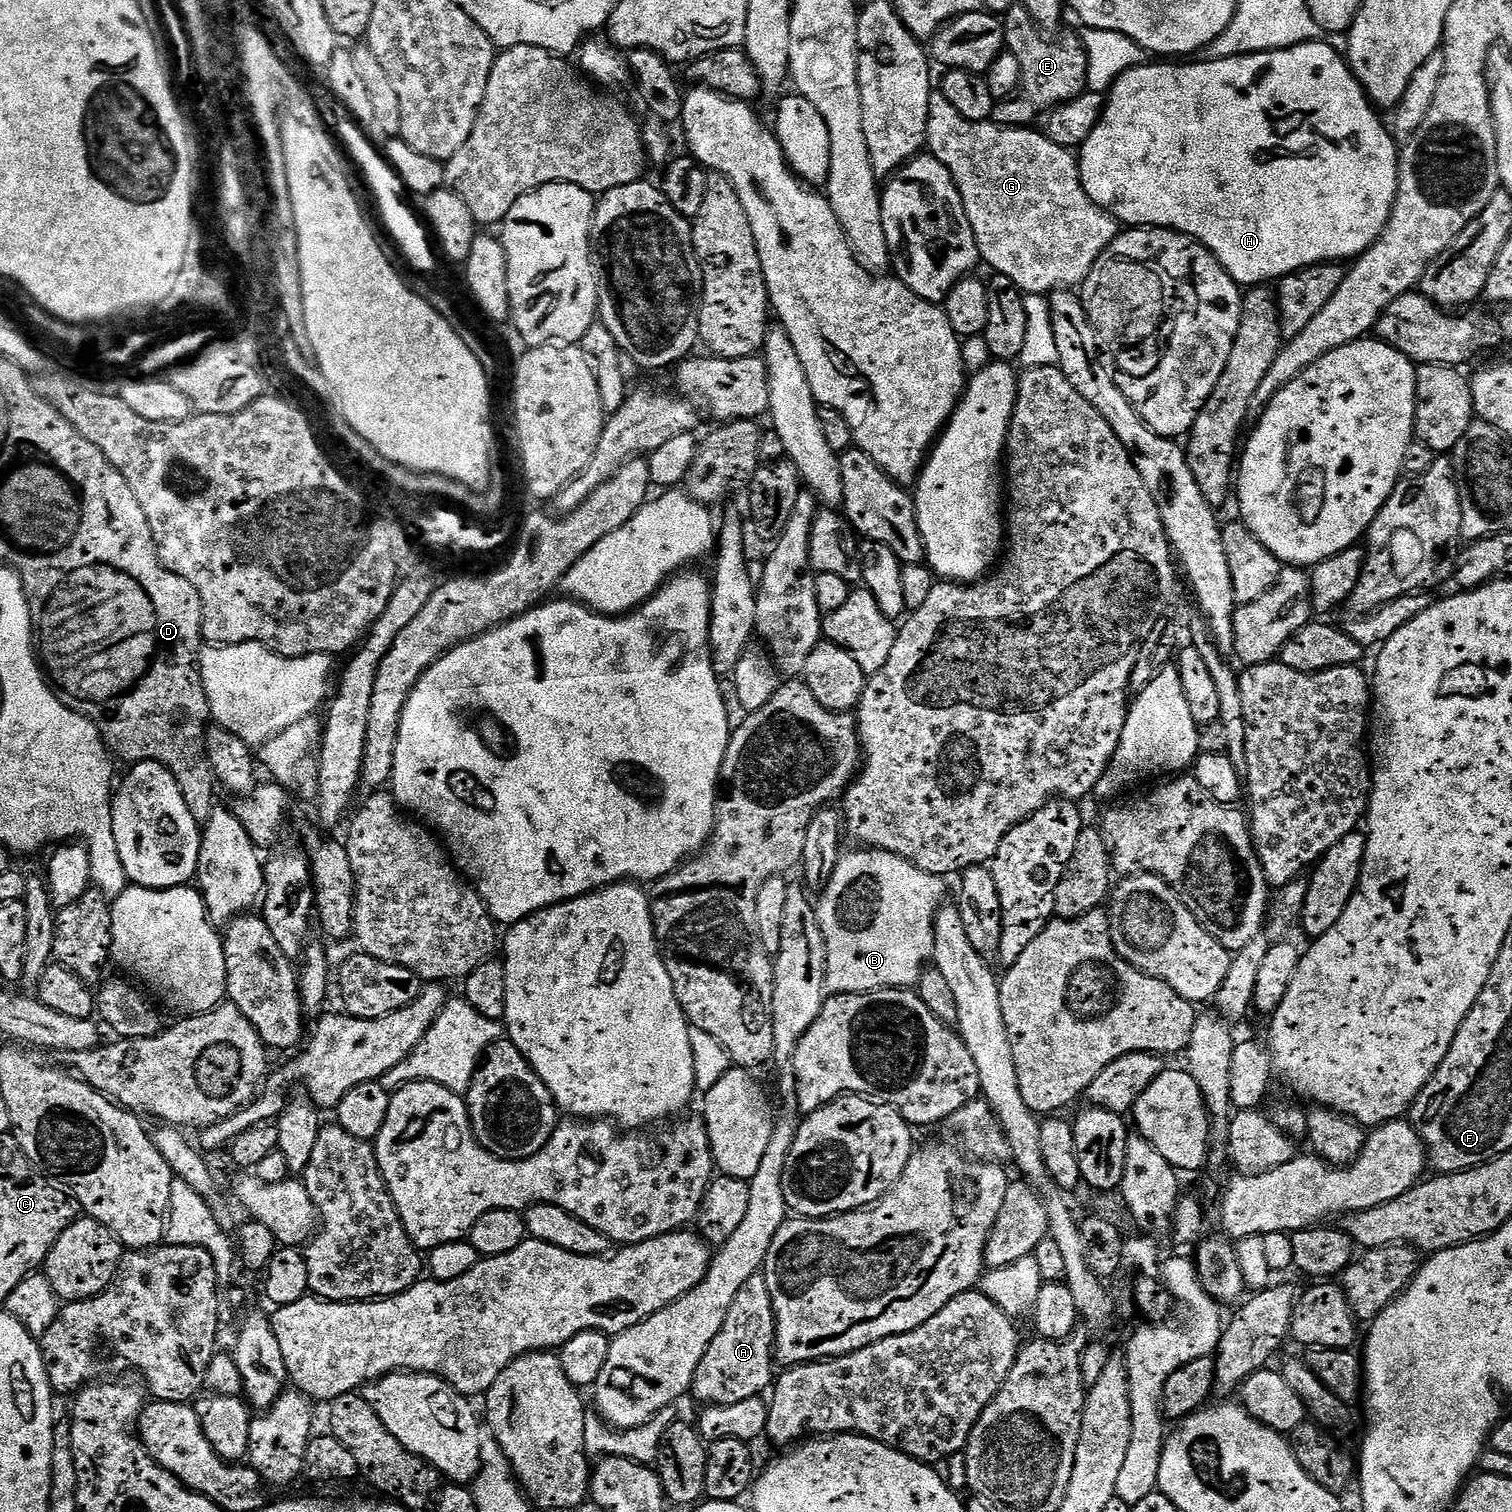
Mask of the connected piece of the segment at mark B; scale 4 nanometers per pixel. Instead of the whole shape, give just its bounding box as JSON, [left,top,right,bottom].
[815,848,945,991]

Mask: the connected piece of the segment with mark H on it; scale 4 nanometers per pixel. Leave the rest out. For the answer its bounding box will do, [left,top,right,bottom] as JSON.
[1078,42,1400,286]

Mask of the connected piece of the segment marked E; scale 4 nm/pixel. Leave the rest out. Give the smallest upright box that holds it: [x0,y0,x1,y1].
[991,6,1088,129]

